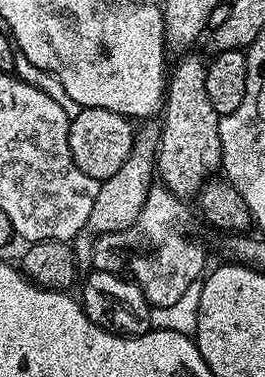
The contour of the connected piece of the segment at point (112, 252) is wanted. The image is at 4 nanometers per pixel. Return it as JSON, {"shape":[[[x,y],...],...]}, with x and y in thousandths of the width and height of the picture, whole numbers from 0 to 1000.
{"shape":[[[577,491],[558,507],[558,546],[551,576],[532,576],[509,602],[483,602],[468,613],[411,613],[404,623],[374,626],[347,663],[343,706],[370,719],[464,721],[468,706],[483,706],[479,727],[528,759],[551,798],[574,814],[623,814],[657,809],[717,756],[743,748],[774,727],[770,655],[736,645],[717,626],[694,623],[709,607],[709,560],[698,541],[642,501],[615,491]]]}

